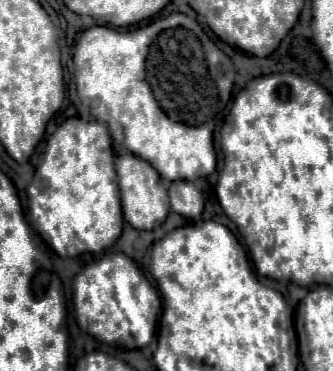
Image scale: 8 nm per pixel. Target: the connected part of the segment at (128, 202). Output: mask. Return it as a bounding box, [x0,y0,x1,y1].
[115,153,169,231]

